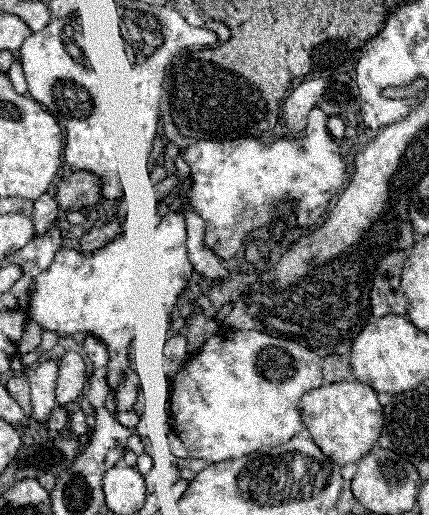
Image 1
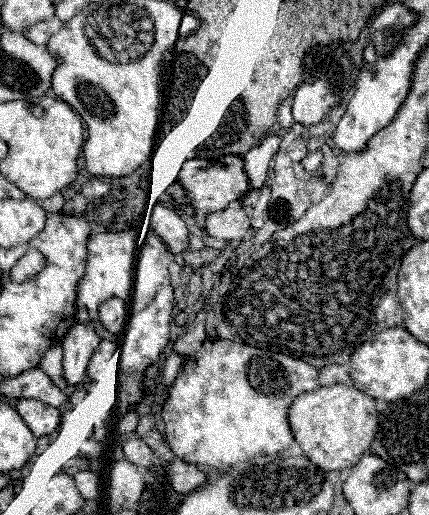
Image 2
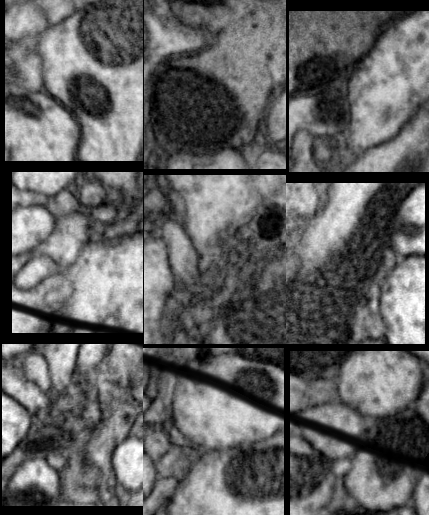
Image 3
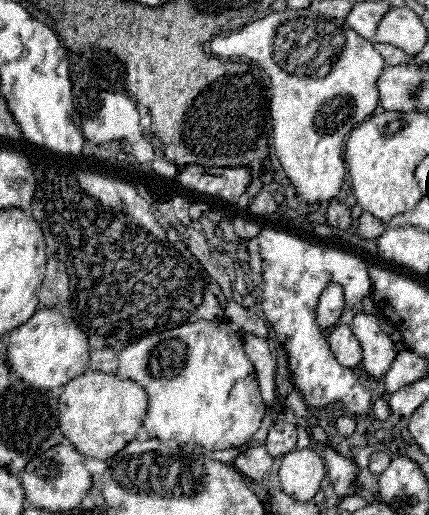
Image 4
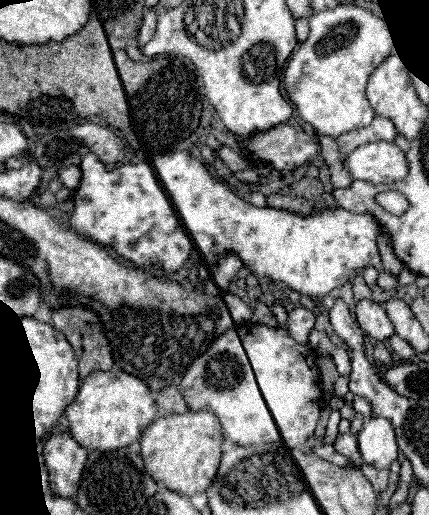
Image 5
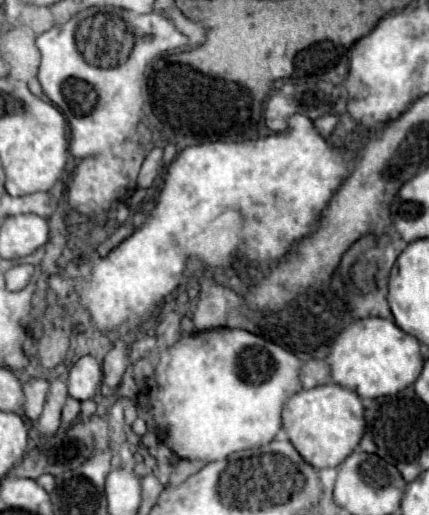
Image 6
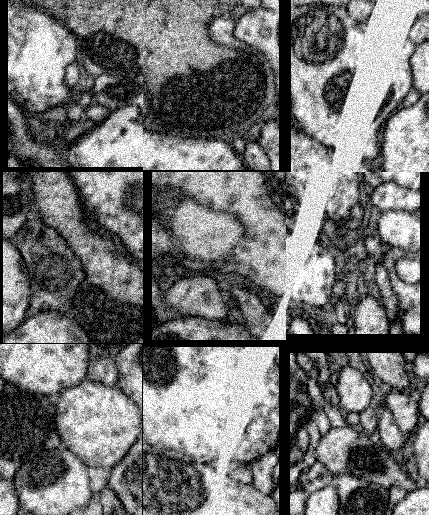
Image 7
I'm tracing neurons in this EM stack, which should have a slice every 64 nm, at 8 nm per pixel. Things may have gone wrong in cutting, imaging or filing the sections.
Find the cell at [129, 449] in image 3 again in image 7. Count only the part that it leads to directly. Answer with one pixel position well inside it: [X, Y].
[321, 508]

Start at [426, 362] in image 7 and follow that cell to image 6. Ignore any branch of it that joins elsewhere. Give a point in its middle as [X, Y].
[16, 361]

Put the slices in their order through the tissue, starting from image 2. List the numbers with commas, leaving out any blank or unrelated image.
2, 4, 3, 1, 5, 6, 7

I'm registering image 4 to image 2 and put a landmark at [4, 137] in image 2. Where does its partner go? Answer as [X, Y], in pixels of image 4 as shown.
[417, 158]

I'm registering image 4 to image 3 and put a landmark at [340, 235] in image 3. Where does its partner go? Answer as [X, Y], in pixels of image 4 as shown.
[88, 187]

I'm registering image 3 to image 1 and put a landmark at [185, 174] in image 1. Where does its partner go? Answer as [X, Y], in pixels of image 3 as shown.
[168, 190]

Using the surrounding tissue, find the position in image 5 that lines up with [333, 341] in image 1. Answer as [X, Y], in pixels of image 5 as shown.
[158, 374]

